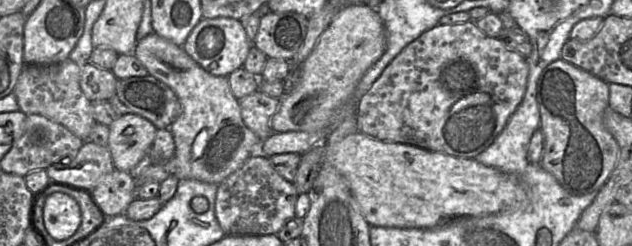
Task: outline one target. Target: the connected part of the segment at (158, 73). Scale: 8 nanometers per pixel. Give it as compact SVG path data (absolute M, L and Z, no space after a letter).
M154 32L137 41L133 54L147 69L149 75L166 84L181 103L181 112L169 127L175 143L172 174L179 180L194 179L219 185L251 155L262 153L263 140L245 125L240 113L240 102L233 95L227 76L210 74L186 53L183 46L176 45Z

